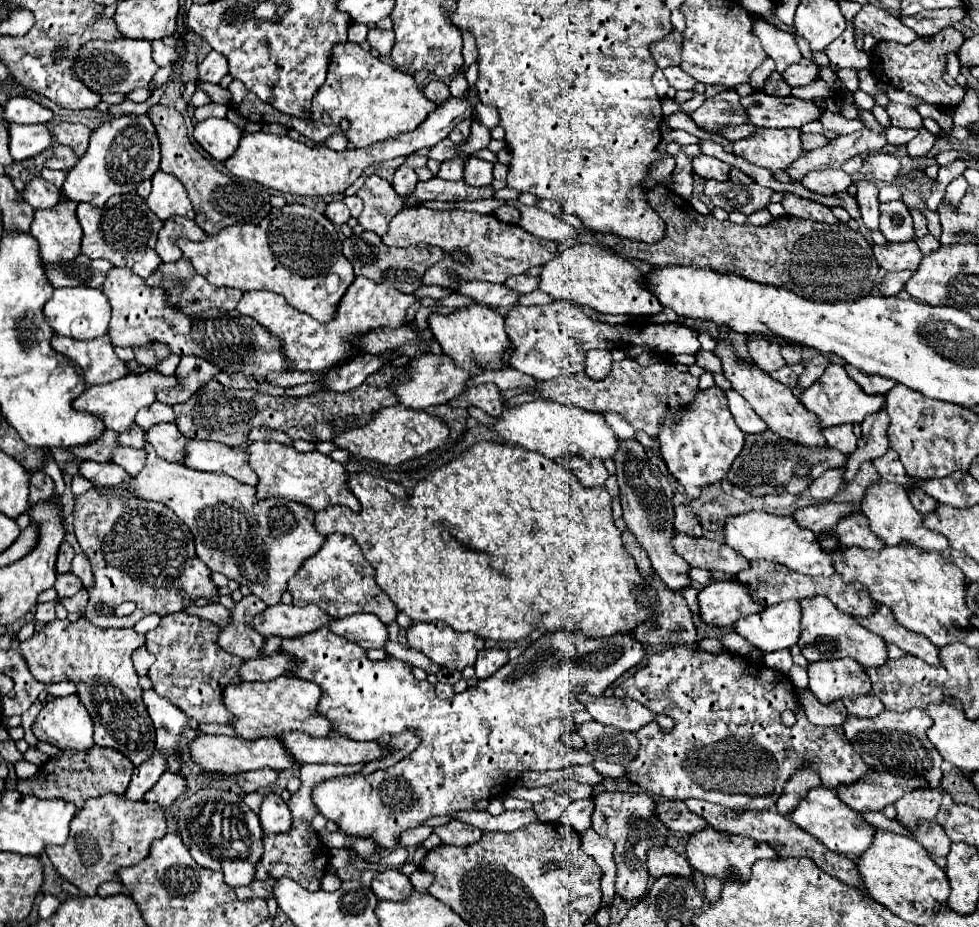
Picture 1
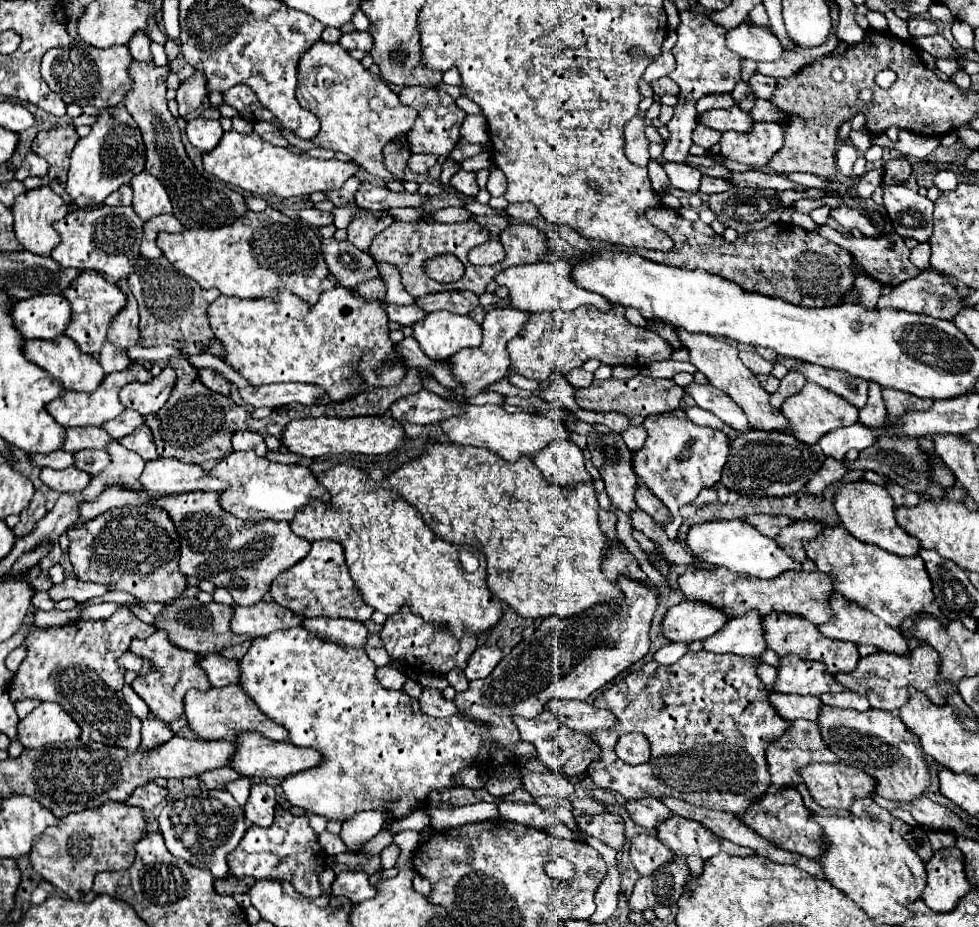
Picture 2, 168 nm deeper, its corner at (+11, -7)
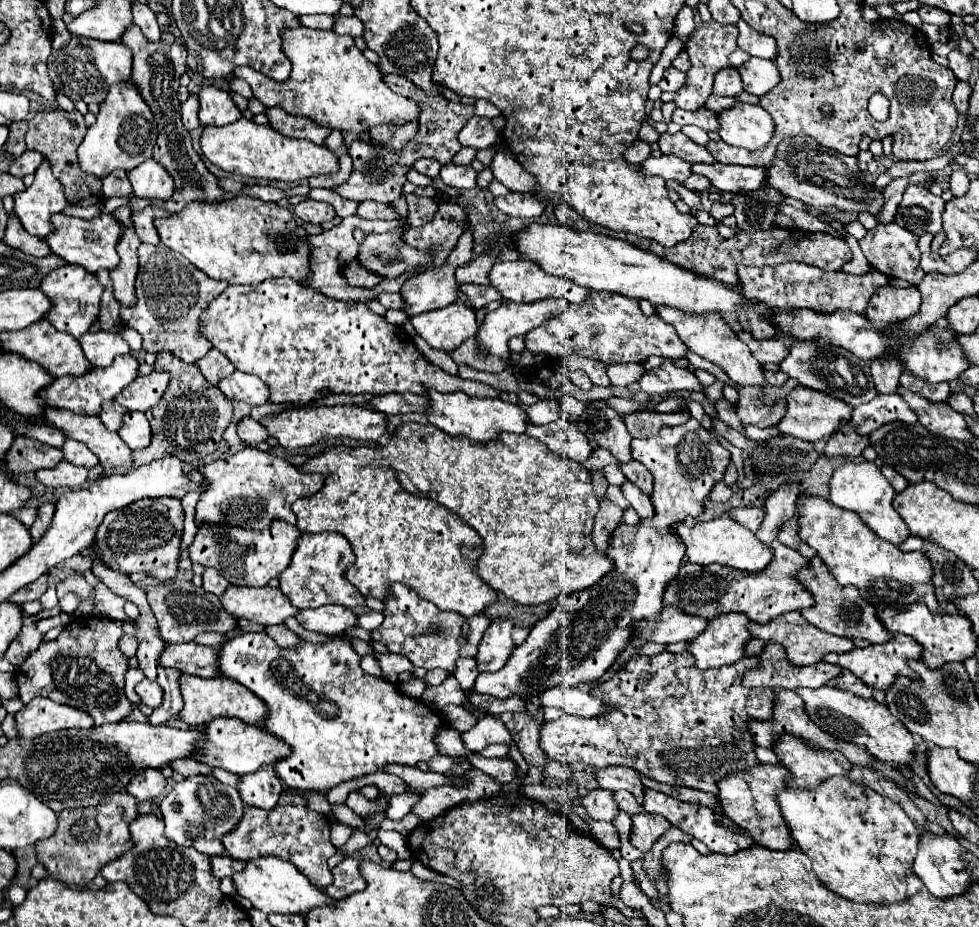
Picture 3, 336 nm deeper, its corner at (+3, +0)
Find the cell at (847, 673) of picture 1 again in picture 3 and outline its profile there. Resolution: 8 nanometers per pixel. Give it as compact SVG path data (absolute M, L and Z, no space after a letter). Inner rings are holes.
M768 642L764 652L762 652L762 666L758 670L748 670L744 674L744 680L742 680L742 686L748 686L748 688L784 688L784 690L798 690L802 686L806 688L820 688L824 684L828 684L828 680L836 678L842 674L840 666L836 664L826 664L826 662L820 662L816 666L792 666L792 662L788 662L788 658L784 658L784 648L780 644L774 644L774 642Z

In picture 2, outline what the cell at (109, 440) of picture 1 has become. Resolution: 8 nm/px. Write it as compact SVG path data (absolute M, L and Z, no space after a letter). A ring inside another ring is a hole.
M52 451L48 455L30 455L30 463L38 467L52 467L52 469L66 469L72 465L72 453Z

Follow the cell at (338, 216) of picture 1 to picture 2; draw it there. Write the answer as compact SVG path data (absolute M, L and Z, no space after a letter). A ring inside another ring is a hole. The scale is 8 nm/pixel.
M302 209L298 213L298 217L302 221L306 221L310 227L322 227L322 225L330 225L334 221L332 213L324 213L324 211L316 211L316 209Z

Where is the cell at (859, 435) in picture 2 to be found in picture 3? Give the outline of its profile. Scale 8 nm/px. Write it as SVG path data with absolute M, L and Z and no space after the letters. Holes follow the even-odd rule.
M878 394L872 402L858 406L852 414L852 428L856 428L858 434L870 436L870 432L878 430L880 426L888 422L906 422L914 424L916 416L912 414L912 408L900 398L900 394Z

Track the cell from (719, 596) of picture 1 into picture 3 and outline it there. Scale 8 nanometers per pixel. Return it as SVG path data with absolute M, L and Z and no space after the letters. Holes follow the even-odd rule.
M666 606L660 614L660 622L634 622L636 636L646 638L650 642L672 644L672 642L688 642L696 638L710 620L692 618L692 614L684 614L684 610L676 610L676 606Z

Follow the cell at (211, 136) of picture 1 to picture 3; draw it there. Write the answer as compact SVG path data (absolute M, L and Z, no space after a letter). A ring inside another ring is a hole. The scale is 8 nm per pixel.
M206 84L200 88L198 96L200 96L198 118L202 126L226 126L242 116L240 110L234 106L230 94L220 86Z

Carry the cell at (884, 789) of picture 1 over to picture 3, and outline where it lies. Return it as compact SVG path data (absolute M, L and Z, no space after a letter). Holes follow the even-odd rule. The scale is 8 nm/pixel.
M788 734L776 742L774 752L782 760L782 764L794 774L790 788L812 790L832 776L846 776L852 768L844 754L816 750L812 746L806 746L804 740Z

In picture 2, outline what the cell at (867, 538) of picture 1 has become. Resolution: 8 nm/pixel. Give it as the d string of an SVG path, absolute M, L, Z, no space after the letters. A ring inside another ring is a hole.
M794 521L792 525L780 529L776 543L780 549L790 553L794 561L804 563L807 556L802 547L802 539L816 539L822 529L824 529L824 525L820 525L816 521Z

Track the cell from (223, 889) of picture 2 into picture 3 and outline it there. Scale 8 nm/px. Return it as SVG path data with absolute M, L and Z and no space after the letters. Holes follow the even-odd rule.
M220 856L220 858L210 858L212 860L212 876L214 878L226 878L226 876L232 876L236 874L238 870L244 870L246 862L240 862L240 860L234 860L230 856Z

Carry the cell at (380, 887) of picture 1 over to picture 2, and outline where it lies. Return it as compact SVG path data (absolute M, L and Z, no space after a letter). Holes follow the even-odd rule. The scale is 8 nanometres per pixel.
M354 869L354 871L342 871L336 875L334 883L332 883L332 889L330 889L332 895L340 897L348 897L352 903L360 903L364 899L372 899L374 897L374 887L370 885L368 881L368 875L360 869Z

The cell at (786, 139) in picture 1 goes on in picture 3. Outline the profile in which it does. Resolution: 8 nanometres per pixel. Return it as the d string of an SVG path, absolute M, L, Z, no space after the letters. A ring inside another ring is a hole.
M738 102L734 108L724 110L720 116L720 138L730 146L750 152L764 150L774 134L774 122L762 106Z

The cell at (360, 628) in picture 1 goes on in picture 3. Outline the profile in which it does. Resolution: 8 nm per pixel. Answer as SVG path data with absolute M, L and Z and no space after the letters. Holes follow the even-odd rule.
M320 606L320 608L308 608L308 610L300 610L296 614L296 620L312 632L318 634L342 634L354 626L358 626L358 616L344 608L344 606Z

